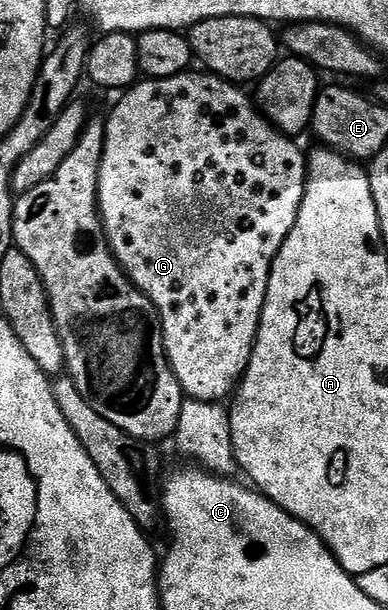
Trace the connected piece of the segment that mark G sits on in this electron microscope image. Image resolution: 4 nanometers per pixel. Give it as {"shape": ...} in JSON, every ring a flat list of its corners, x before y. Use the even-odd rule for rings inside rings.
{"shape":[[210,73,191,74,174,75,168,79,144,78,118,96,119,104,112,109,111,116,105,119,107,140,99,166,99,216,103,219,107,246,111,248,119,266,159,310,159,318,163,320,163,344,167,350,167,360,171,362,173,373,183,387,184,396,206,403,218,403,236,390,239,380,247,372,265,305,265,293,269,289,269,273,281,245,285,245,285,237,289,237,289,229,293,229,297,221,297,213,305,197,308,156,305,151,303,155,292,136,283,134,265,118,252,96,243,92,246,90,242,86]]}

